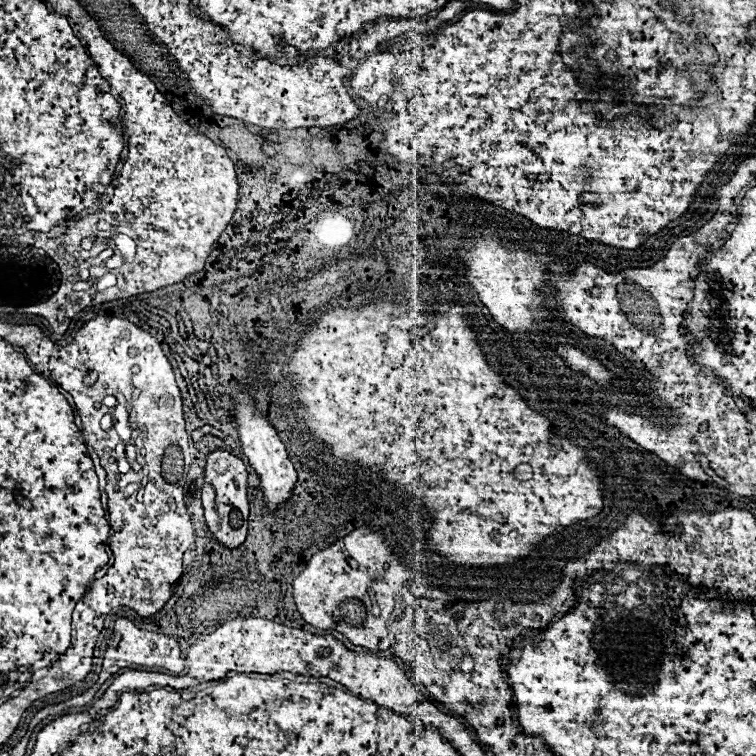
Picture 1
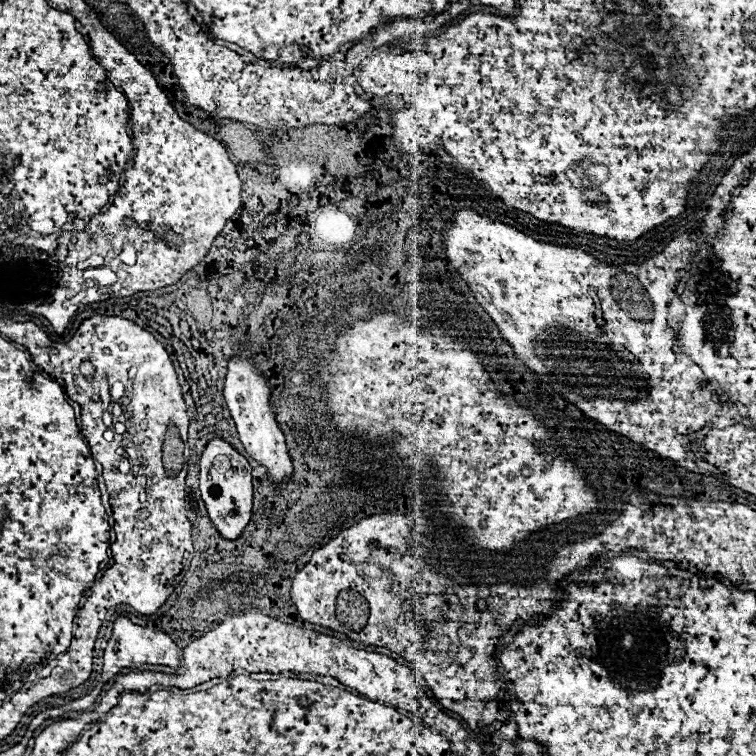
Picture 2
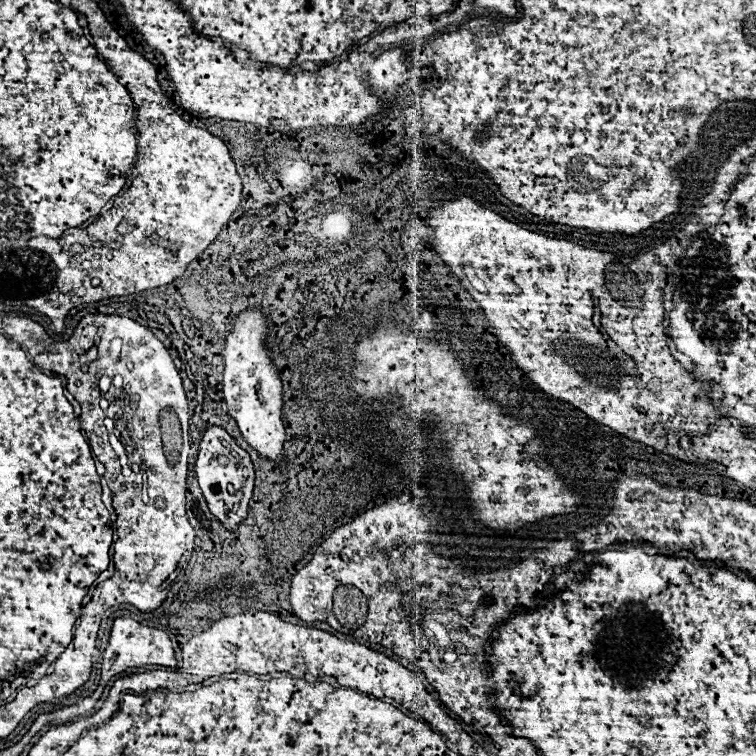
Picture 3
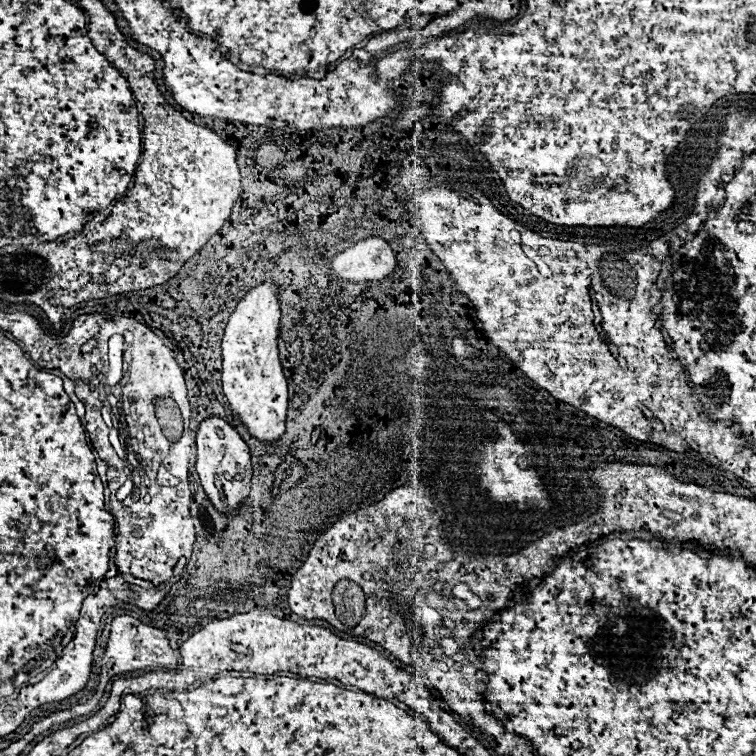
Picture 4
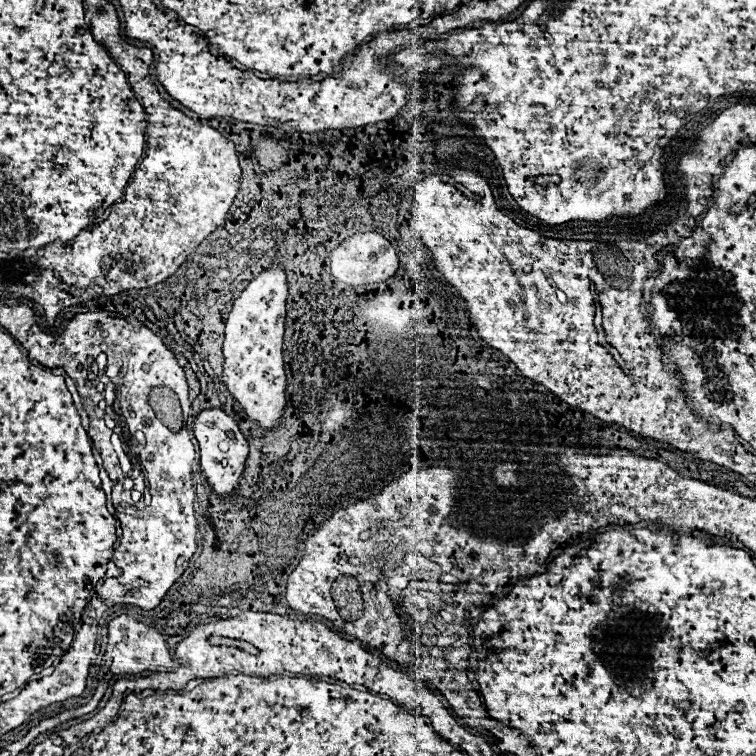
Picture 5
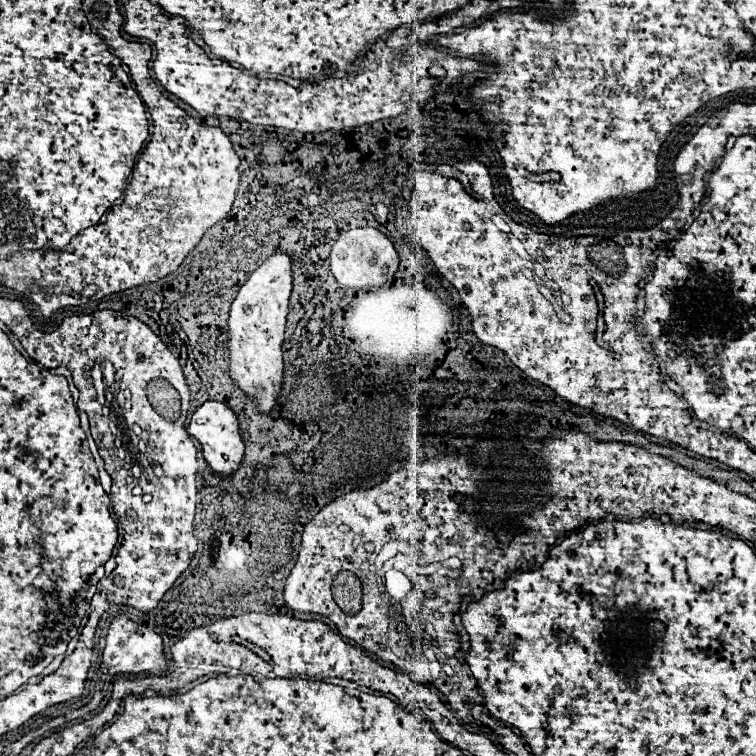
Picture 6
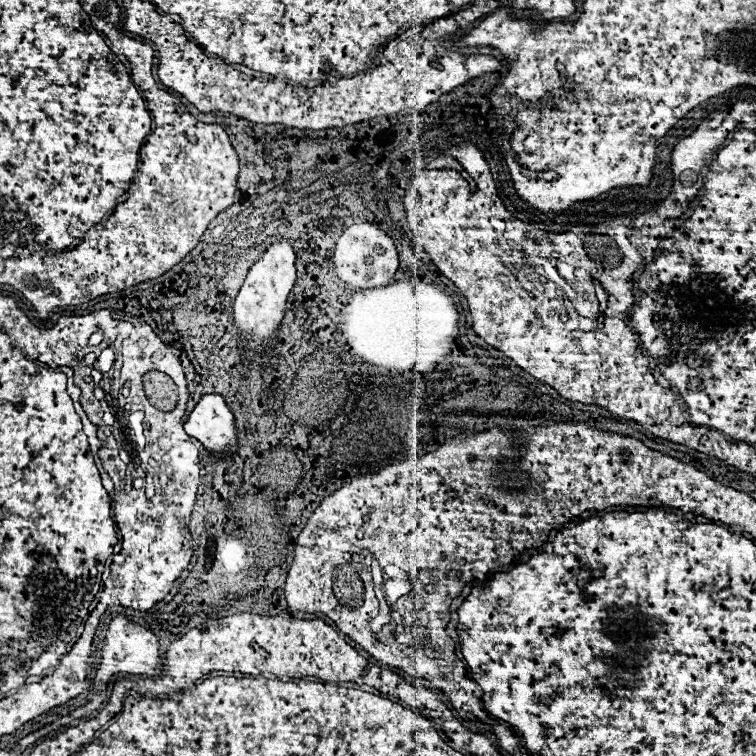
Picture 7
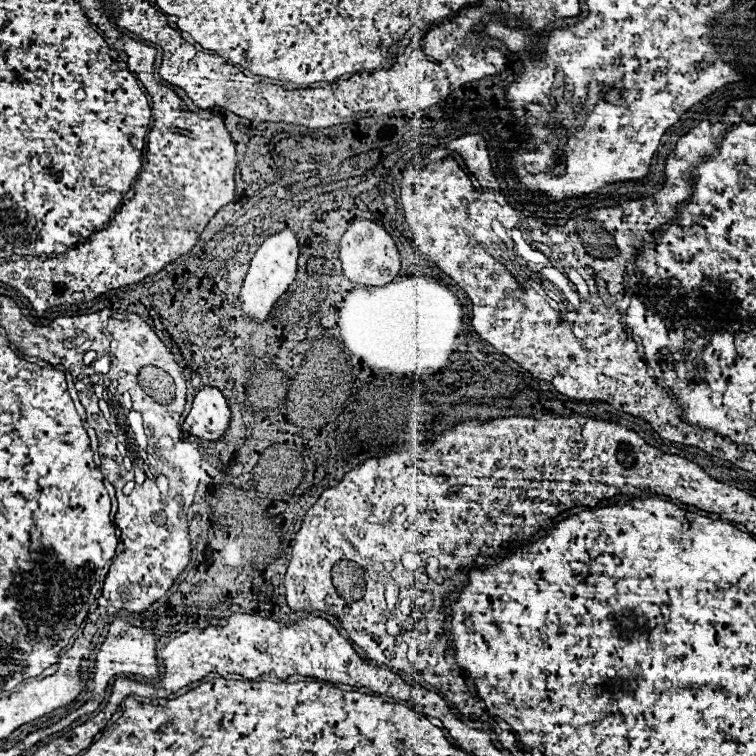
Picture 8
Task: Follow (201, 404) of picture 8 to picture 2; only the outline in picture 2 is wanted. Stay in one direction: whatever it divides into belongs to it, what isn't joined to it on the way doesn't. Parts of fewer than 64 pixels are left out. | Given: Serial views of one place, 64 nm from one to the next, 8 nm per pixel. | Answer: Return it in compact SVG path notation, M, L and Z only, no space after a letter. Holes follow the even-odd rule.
M214 436L202 452L200 458L200 490L202 500L206 502L206 510L214 526L224 538L236 540L246 524L250 522L252 510L252 468L248 460L222 436Z

